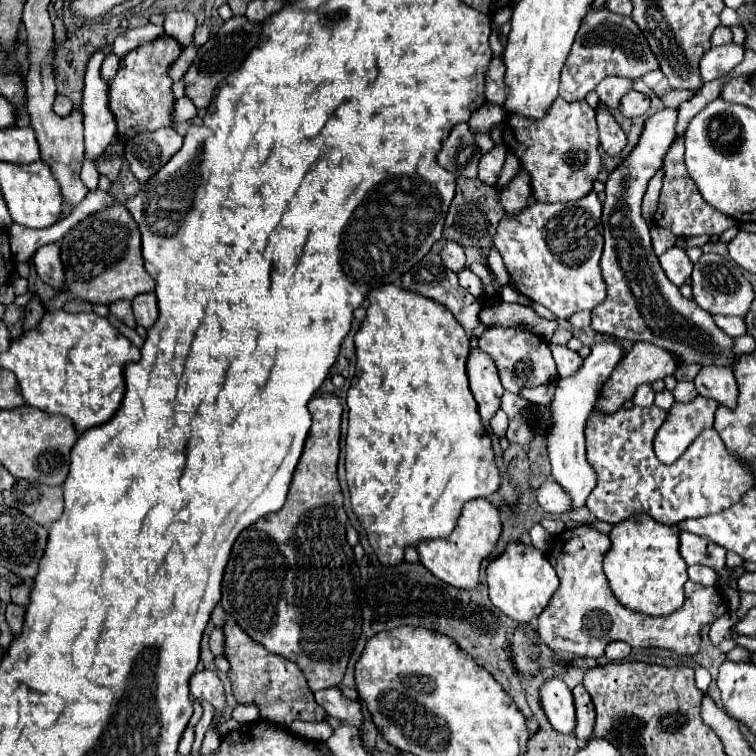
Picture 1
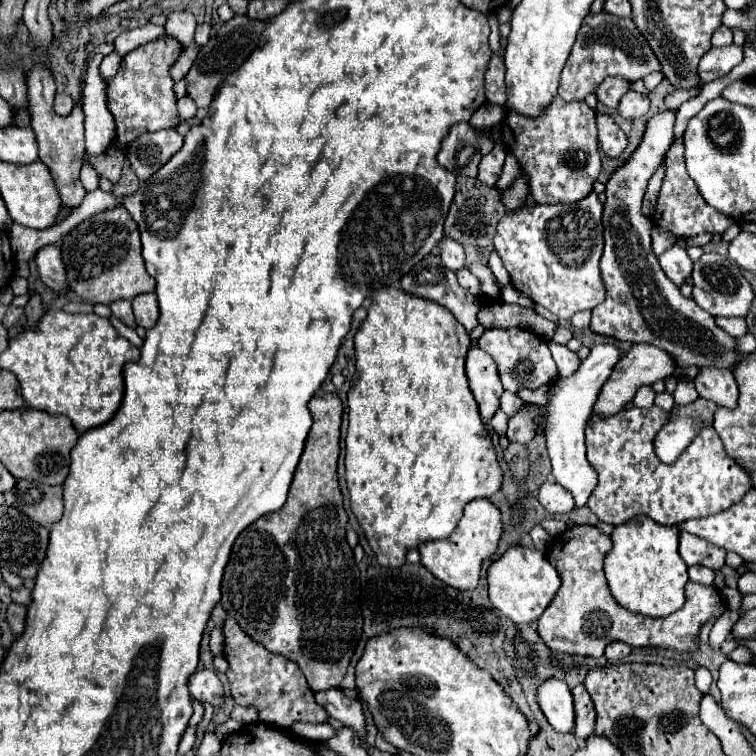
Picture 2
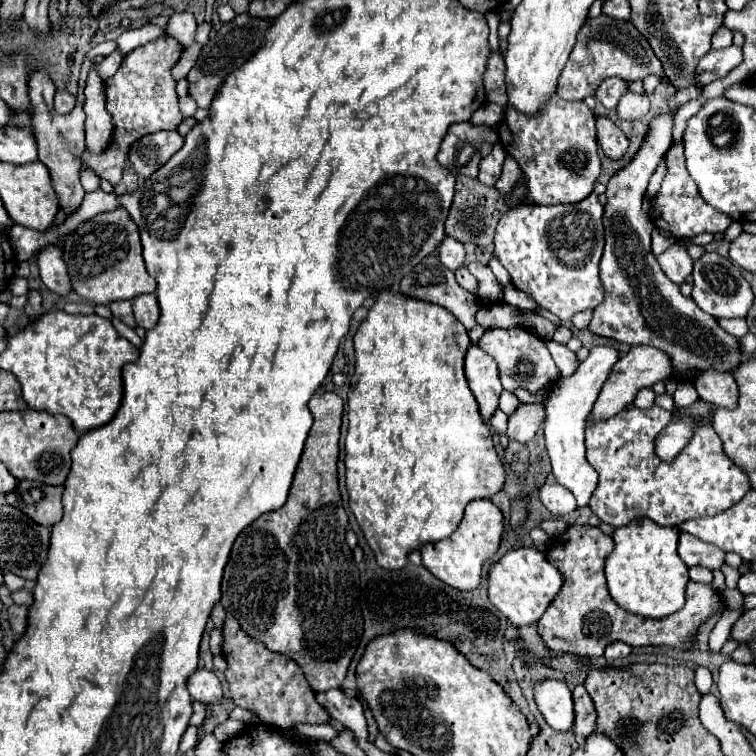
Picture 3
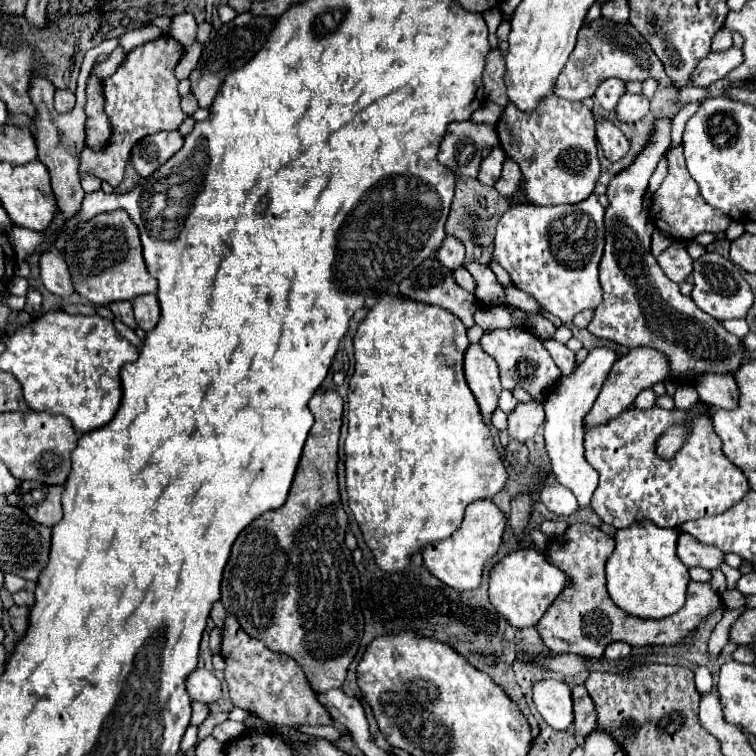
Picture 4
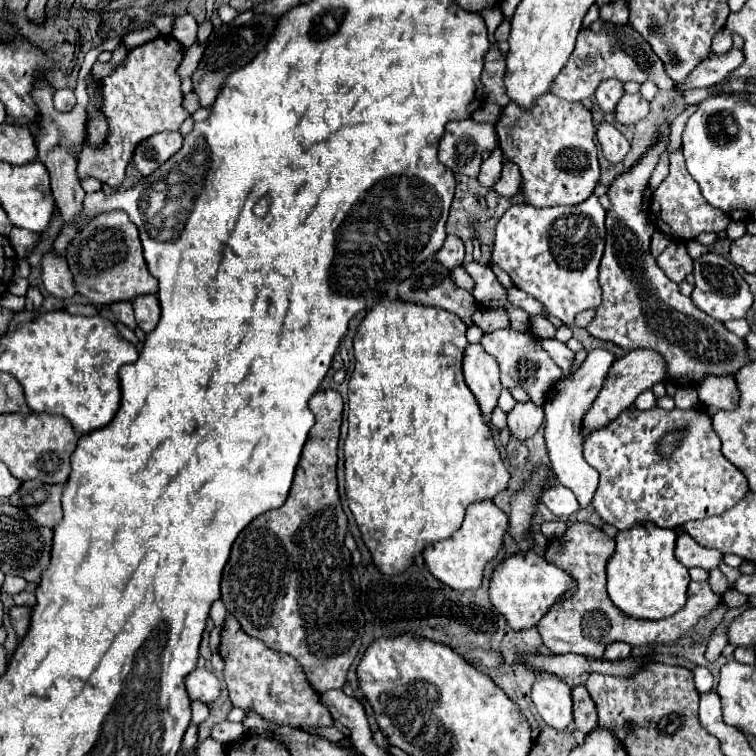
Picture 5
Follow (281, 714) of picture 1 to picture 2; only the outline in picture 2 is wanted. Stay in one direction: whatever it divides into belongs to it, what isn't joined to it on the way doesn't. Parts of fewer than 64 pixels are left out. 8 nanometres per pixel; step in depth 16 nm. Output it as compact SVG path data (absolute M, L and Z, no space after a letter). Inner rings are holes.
M228 618L224 624L224 658L230 668L226 672L232 696L240 706L254 706L260 714L260 720L268 720L268 724L280 724L288 728L296 720L306 722L326 722L328 714L314 704L314 692L310 690L302 670L296 662L268 652L262 644L254 642L234 618Z

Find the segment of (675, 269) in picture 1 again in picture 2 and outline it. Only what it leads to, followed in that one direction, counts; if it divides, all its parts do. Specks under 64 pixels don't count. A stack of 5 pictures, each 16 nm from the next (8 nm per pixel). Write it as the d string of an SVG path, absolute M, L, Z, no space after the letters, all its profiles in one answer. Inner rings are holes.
M676 244L668 248L664 254L660 254L660 266L676 286L682 286L686 278L692 274L692 260L688 258L686 248Z

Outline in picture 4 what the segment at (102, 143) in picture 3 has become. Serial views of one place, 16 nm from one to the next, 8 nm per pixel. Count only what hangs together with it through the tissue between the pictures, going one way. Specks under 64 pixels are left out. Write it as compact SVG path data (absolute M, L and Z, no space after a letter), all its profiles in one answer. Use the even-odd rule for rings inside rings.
M90 72L88 86L86 86L86 139L85 143L90 150L100 152L110 138L110 118L104 112L104 92L102 92L102 80Z

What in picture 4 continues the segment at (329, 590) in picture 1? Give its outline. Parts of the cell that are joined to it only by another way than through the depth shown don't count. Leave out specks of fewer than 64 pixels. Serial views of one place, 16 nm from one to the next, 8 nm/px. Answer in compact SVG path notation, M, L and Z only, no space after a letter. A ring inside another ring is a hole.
M334 390L316 392L310 398L308 406L314 414L314 426L308 434L300 464L296 468L288 500L282 508L262 514L240 532L232 546L232 554L222 578L224 608L240 622L242 630L248 636L264 642L266 648L274 652L296 658L314 692L342 688L346 670L360 646L360 638L364 632L364 616L358 602L360 578L350 552L356 549L356 536L352 532L346 534L348 516L340 504L336 478L342 404L342 398Z

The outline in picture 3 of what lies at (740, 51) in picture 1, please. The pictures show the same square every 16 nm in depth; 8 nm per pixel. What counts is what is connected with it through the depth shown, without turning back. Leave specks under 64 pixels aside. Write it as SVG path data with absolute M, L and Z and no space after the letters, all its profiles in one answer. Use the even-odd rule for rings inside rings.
M728 46L720 50L710 50L698 64L696 80L700 80L698 86L706 86L718 78L724 78L732 68L736 68L742 62L742 48L740 46Z

